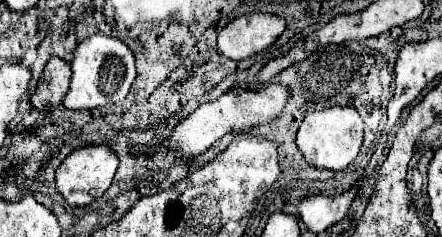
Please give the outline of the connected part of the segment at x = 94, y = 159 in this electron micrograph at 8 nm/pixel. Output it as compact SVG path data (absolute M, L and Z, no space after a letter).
M104 144L82 146L70 152L64 158L64 162L56 168L56 188L70 206L86 206L92 200L100 198L100 194L104 194L110 188L116 168L118 168L118 156L114 154L112 148Z

